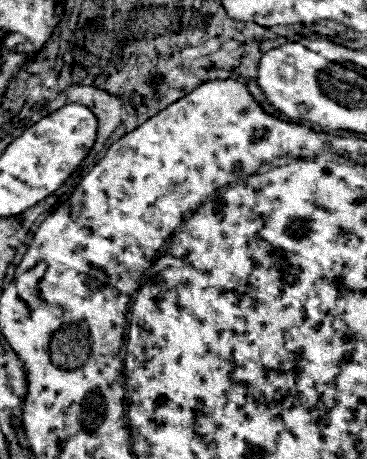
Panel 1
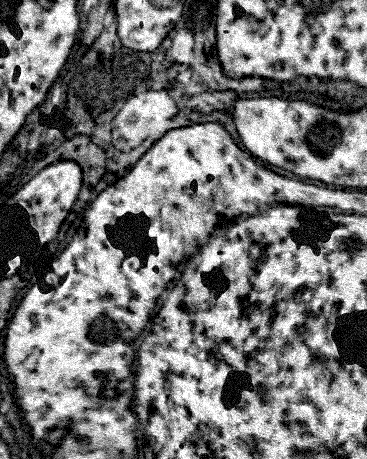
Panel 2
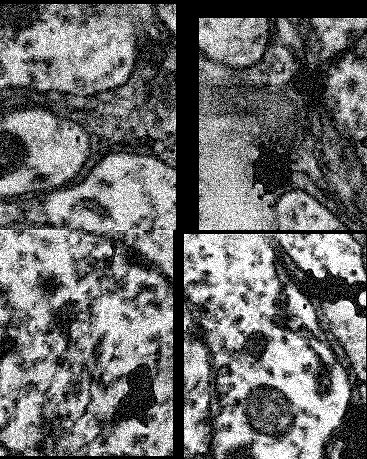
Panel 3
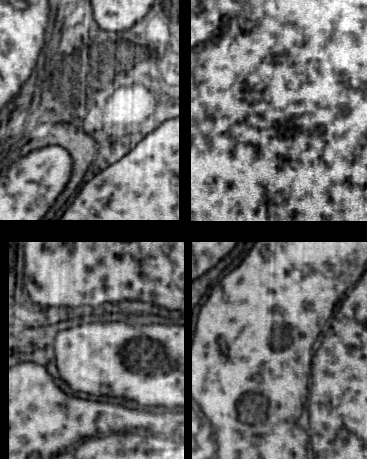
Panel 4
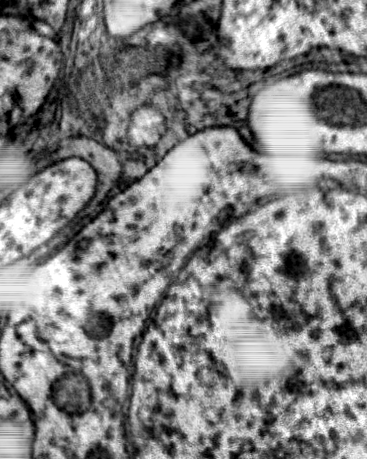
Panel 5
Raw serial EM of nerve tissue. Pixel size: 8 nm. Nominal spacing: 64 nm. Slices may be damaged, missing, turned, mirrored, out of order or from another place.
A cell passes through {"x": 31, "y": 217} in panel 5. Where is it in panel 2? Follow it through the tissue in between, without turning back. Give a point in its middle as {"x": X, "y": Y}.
{"x": 36, "y": 214}

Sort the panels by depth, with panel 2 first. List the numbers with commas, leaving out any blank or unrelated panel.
2, 4, 5, 1, 3

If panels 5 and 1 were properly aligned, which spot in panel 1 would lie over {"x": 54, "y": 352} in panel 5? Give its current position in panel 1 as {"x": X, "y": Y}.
{"x": 55, "y": 307}

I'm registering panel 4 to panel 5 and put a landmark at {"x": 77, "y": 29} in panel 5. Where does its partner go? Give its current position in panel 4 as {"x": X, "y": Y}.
{"x": 60, "y": 14}

